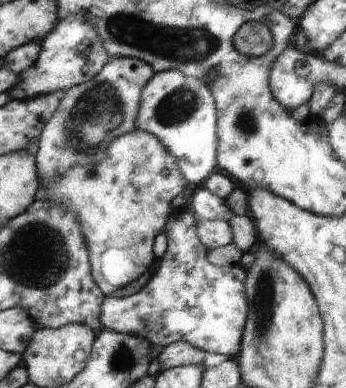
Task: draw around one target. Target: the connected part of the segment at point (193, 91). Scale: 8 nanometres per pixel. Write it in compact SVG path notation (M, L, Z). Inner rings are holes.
M169 70L155 72L153 77L141 90L141 102L137 110L137 120L135 120L136 130L141 130L155 136L175 160L175 164L185 178L187 184L199 184L207 179L217 167L217 116L213 94L209 88L197 80L189 78L179 72L179 70Z

